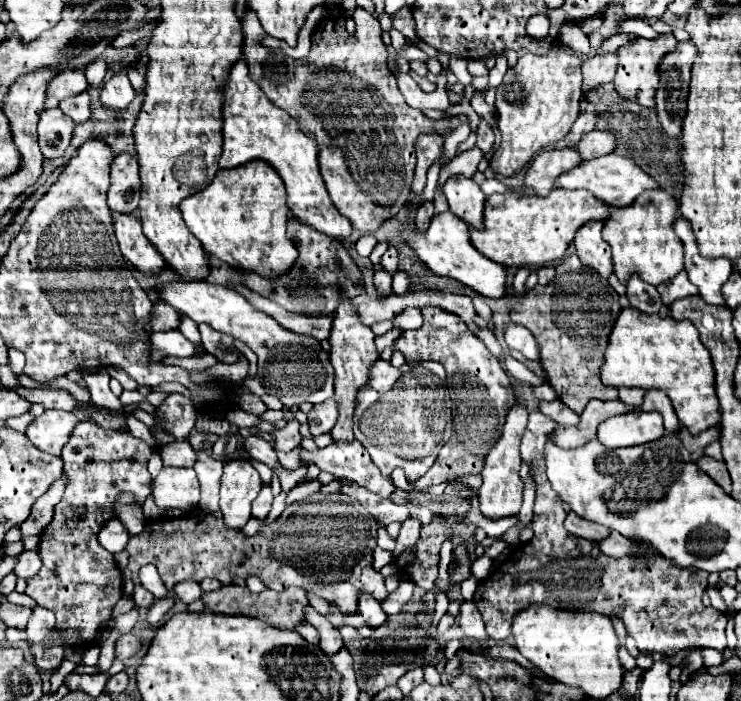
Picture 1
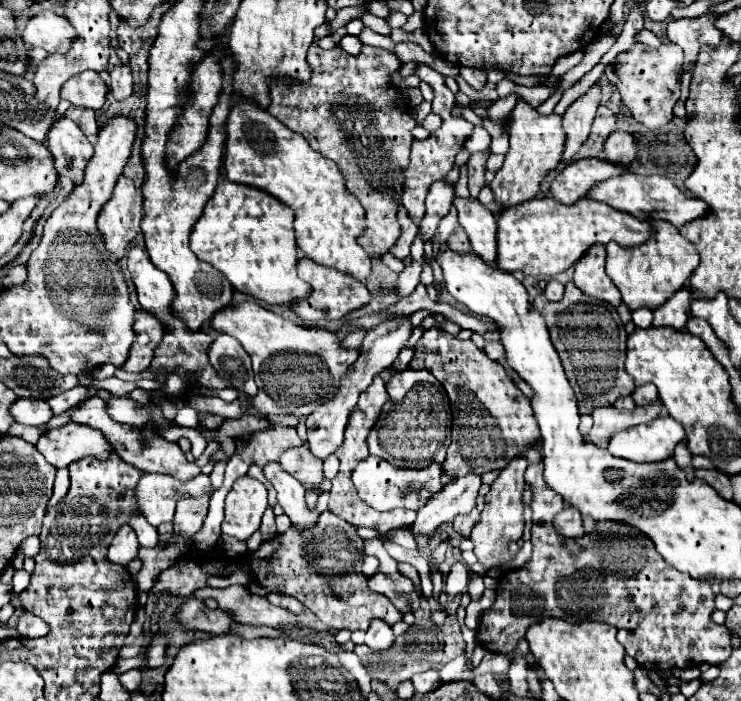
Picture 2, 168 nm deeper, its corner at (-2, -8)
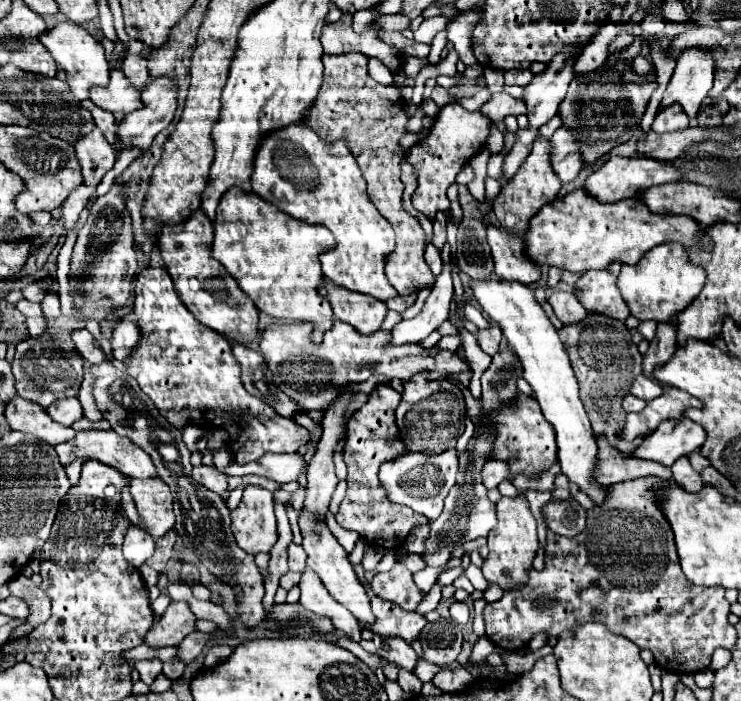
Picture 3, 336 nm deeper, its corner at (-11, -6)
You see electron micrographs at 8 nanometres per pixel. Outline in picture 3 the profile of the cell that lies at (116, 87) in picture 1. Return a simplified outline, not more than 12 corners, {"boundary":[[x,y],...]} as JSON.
{"boundary":[[127,56],[121,64],[125,78],[141,90],[149,82],[147,62]]}

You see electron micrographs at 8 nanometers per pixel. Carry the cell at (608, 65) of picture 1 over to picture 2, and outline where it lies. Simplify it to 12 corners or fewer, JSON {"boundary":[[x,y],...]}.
{"boundary":[[592,86],[562,116],[562,162],[586,142],[600,88]]}

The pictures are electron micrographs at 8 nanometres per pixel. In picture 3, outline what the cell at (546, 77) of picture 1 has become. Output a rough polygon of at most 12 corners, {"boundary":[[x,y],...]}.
{"boundary":[[537,136],[529,156],[493,202],[505,230],[525,232],[553,202],[561,180],[551,142]]}

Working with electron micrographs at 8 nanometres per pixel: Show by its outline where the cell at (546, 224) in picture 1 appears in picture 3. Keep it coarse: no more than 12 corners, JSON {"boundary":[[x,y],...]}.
{"boundary":[[583,188],[543,206],[523,234],[537,266],[637,264],[663,242],[707,240],[693,218]]}

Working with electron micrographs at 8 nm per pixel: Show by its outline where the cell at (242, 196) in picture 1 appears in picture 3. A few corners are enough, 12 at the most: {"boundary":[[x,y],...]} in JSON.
{"boundary":[[241,188],[221,196],[211,256],[273,318],[333,324],[317,292],[335,246]]}

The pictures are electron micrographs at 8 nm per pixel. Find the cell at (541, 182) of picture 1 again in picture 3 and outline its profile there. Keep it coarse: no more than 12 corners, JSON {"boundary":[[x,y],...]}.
{"boundary":[[611,156],[585,180],[597,202],[679,182],[659,160]]}

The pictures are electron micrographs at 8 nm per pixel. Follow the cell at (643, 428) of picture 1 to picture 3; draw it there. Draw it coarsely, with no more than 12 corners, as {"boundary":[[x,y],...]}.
{"boundary":[[681,416],[663,420],[633,456],[673,466],[705,442],[705,430]]}

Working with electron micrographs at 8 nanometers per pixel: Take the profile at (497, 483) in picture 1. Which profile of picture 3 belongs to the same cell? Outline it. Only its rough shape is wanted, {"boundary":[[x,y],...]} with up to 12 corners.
{"boundary":[[521,494],[497,502],[481,570],[503,590],[527,582],[537,522]]}

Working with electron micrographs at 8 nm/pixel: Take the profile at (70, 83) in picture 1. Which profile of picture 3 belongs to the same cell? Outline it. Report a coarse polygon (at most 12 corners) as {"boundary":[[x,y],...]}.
{"boundary":[[113,68],[107,86],[93,86],[89,98],[113,114],[139,108],[135,90]]}

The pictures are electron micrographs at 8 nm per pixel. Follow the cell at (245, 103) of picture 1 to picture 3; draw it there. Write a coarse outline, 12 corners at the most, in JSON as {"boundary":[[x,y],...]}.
{"boundary":[[303,124],[267,132],[251,188],[325,224],[329,280],[383,302],[395,232],[347,146]]}

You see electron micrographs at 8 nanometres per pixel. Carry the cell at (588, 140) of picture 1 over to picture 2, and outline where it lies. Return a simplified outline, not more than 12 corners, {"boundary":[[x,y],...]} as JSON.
{"boundary":[[616,130],[604,144],[604,158],[618,166],[636,160],[636,140]]}

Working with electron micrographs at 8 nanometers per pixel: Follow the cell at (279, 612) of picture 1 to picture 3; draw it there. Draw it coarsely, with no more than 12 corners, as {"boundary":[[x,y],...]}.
{"boundary":[[171,602],[147,632],[153,648],[179,646],[197,632],[197,616],[187,602]]}

